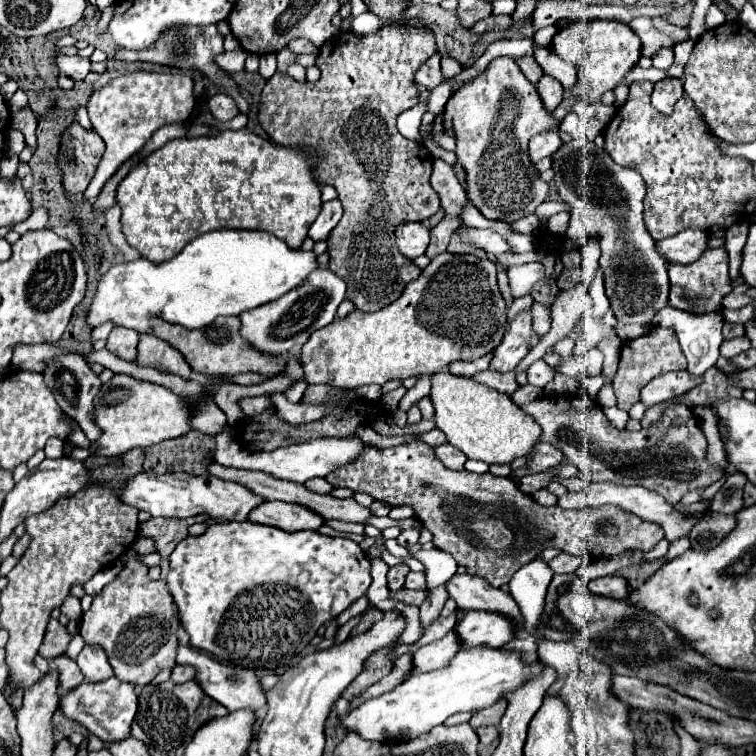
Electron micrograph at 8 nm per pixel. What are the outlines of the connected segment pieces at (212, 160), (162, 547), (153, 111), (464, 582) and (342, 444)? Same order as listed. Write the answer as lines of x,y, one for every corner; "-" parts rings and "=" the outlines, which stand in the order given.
248,128
224,130
218,136
170,140
146,156
140,166
132,168
128,178
118,186
116,202
122,208
122,232
128,244
154,264
170,260
196,236
222,228
264,230
284,240
288,248
298,250
322,206
320,184
312,178
312,166
318,160
320,156
316,150
278,146
272,140
256,136
=
198,514
190,516
184,520
178,518
150,518
140,524
140,534
150,536
156,542
156,550
162,554
164,560
172,554
178,542
182,542
188,536
188,526
194,522
206,522
210,516
208,514
=
134,72
134,74
118,76
108,86
94,90
88,102
88,114
94,124
94,130
100,134
100,138
106,144
106,152
88,190
84,192
84,198
88,202
94,202
104,182
120,168
122,162
134,156
160,126
172,124
172,122
188,122
194,106
196,106
196,98
192,92
190,76
=
456,574
448,582
448,594
456,600
460,610
486,610
496,612
512,620
516,632
524,630
524,620
520,608
512,600
512,596
500,588
490,586
484,578
476,578
470,574
=
220,432
216,436
214,460
222,466
244,468
244,470
262,470
262,472
268,472
274,478
304,484
306,480
316,478
316,476
326,478
336,468
342,468
342,466
354,462
356,458
360,458
360,454
368,446
374,446
374,444
364,442
360,438
318,438
318,440
312,440
312,442
302,442
302,444
290,444
290,446
284,446
284,448
276,448
272,452
246,452
240,444
230,440
228,432

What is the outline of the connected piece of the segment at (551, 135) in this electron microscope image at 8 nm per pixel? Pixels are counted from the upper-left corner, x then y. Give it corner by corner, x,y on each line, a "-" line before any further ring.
558,130
538,134
530,142
530,158
532,158
532,162
538,162
538,160
542,160
546,156
552,156
560,146
562,146
562,140
560,140

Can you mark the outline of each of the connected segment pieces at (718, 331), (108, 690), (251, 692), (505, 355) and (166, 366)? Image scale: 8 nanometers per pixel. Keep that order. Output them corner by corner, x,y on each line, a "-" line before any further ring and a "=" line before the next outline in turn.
664,306
662,310
656,312
656,316
652,318
654,326
664,326
664,328
674,328
680,340
680,346
688,358
688,372
694,376
704,374
708,368
712,368
716,364
716,360
720,358
720,344
724,342
722,336
722,324
724,318
720,314
688,314
684,310
674,310
672,306
=
114,676
104,682
84,682
72,692
68,692
66,696
62,696
62,702
60,702
60,708
68,718
86,726
102,742
114,742
130,736
130,724
136,714
136,706
138,706
136,688
=
178,646
178,660
176,660
178,664
192,664
192,666
196,666
196,680
200,682
200,686
202,686
202,690
210,696
210,698
214,698
216,702
220,702
222,706
226,706
230,712
234,712
234,710
242,710
242,708
246,708
246,710
252,710
252,712
256,712
258,708
262,708
264,704
266,704
266,694
264,694
264,690
262,690
262,686
260,686
260,678
256,676
256,672
254,670
250,670
250,668
236,668
236,666
224,666
224,664
220,664
220,662
216,662
216,660
212,660
206,652
200,652
200,650
194,650
194,648
190,648
190,646
=
530,308
522,310
508,326
504,342
494,350
490,360
490,370
510,372
518,362
540,342
538,334
532,330
532,312
=
154,334
140,336
136,364
152,366
152,368
158,368
162,372
176,374
176,376
180,376
184,380
188,380
190,372
192,372
192,368
184,360
184,356
176,348
172,348
168,342
156,338

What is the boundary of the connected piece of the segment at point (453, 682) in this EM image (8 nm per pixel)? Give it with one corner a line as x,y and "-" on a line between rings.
454,632
446,634
444,638
428,646
418,648
412,654
414,676
404,680
394,690
354,708
342,720
342,726
346,728
346,732
354,732
360,738
370,742
400,742
408,738
420,738
428,734
434,726
444,724
444,720
456,712
482,710
486,706
492,706
492,702
496,702
496,698
502,698
504,692
516,690
528,678
540,674
540,670
544,668
540,662
526,666
520,660
518,652
508,652
500,648
488,650
486,646
476,646
476,650
462,650
462,652
458,650
460,650
460,644
456,644

